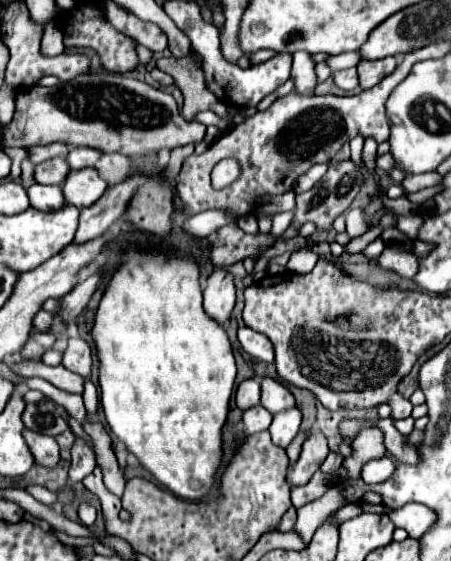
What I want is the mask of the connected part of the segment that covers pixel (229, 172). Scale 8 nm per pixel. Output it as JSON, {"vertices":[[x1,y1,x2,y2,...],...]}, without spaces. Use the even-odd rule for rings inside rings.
{"vertices":[[226,159,222,163,218,163,212,170,211,183,213,188,220,190,229,186,229,182,233,182,240,174,240,166,236,160]]}

